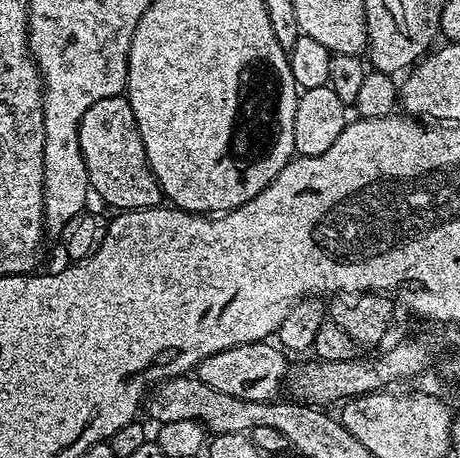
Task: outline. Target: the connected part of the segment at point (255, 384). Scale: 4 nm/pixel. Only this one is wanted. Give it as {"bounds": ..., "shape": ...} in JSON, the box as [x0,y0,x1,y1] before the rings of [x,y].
{"bounds":[196,340,288,402],"shape":[[[257,340],[251,344],[241,344],[232,346],[223,352],[212,354],[208,358],[200,361],[196,369],[196,376],[213,390],[218,390],[223,394],[230,394],[235,398],[250,399],[252,402],[273,401],[278,391],[283,391],[284,381],[288,367],[288,356],[281,347],[265,340]]]}

